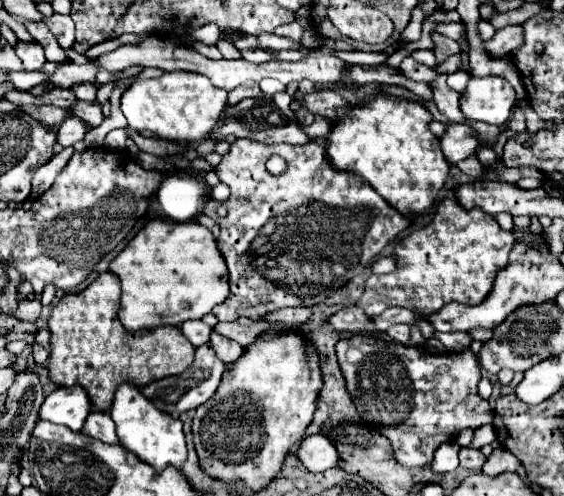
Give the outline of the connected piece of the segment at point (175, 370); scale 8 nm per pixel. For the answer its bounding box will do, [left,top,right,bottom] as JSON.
[48,271,194,411]

